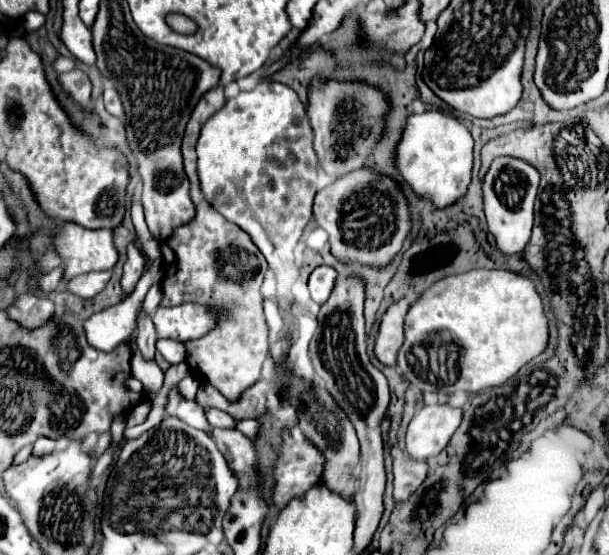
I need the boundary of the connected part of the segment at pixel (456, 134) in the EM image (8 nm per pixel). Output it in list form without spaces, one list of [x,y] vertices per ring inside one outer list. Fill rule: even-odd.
[[[442,111],[412,115],[408,117],[398,145],[398,169],[418,195],[430,197],[436,207],[452,205],[454,199],[462,197],[468,189],[472,173],[472,147],[474,141],[458,119],[444,115]]]

